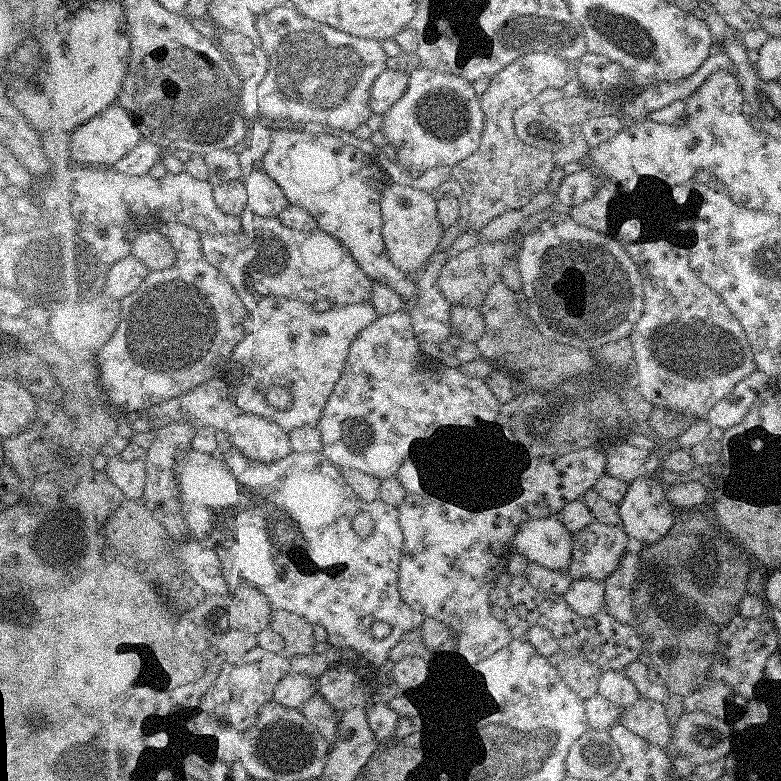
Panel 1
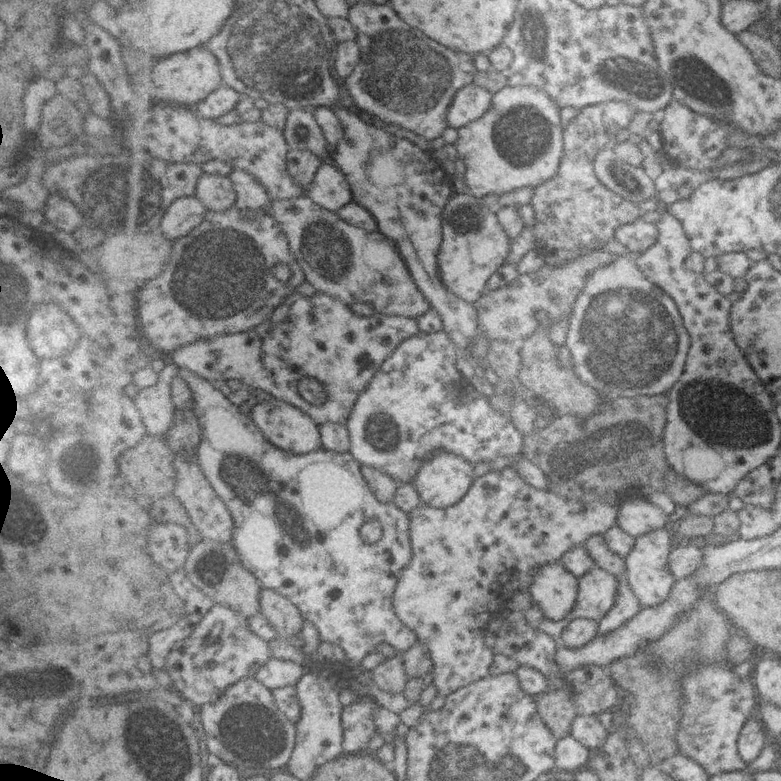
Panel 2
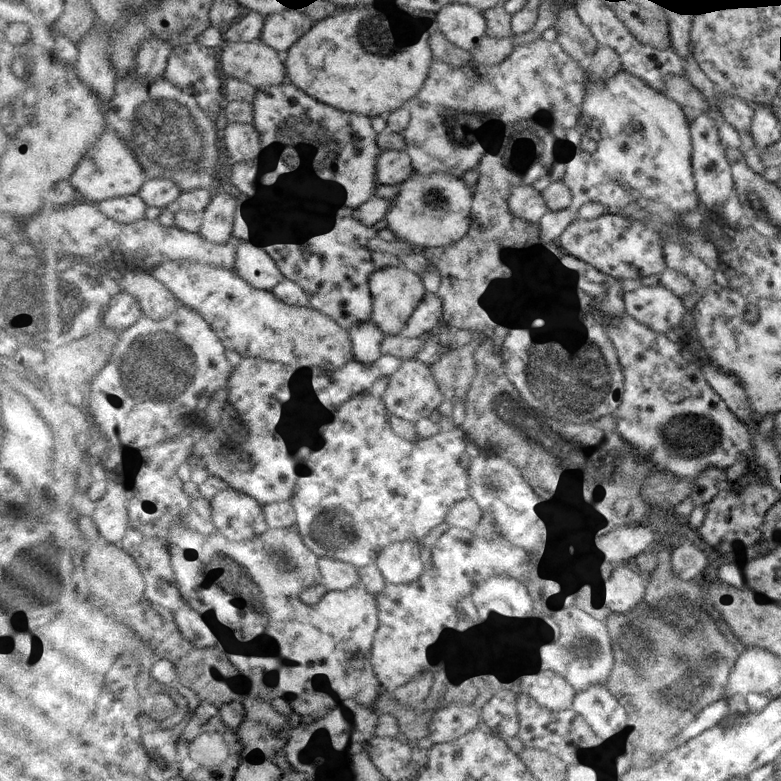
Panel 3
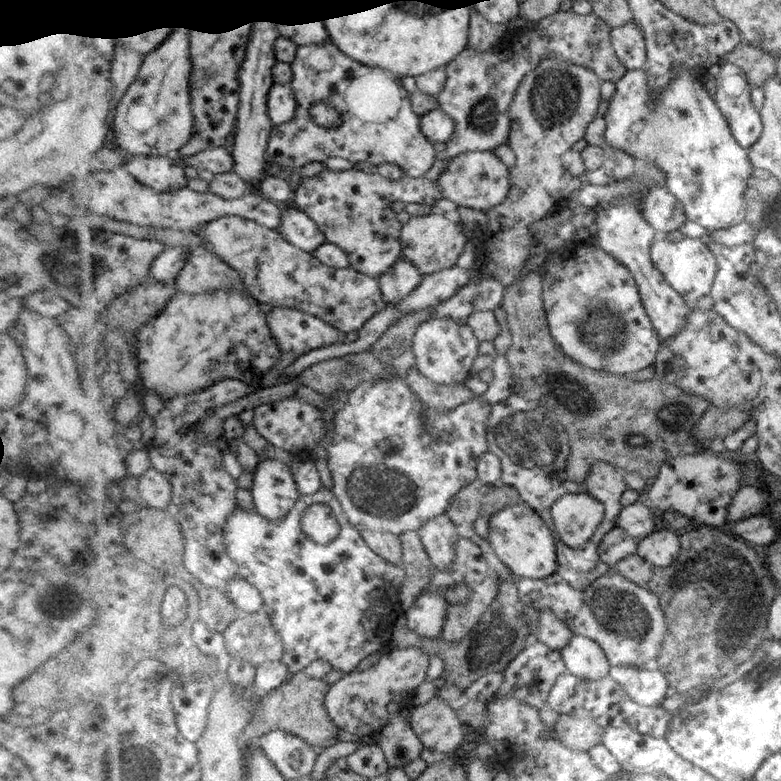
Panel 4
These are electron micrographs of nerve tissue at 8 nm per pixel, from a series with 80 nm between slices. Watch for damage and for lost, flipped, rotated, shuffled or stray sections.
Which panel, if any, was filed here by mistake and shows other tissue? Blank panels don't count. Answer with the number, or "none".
none

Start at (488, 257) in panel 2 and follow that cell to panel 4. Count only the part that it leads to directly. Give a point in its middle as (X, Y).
(434, 243)

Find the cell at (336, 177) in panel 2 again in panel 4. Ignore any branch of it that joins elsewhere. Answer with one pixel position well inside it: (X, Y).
(298, 227)

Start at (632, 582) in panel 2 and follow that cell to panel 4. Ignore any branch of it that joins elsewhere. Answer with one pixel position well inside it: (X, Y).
(662, 548)

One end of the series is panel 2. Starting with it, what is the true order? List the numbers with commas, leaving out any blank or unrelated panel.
2, 1, 3, 4

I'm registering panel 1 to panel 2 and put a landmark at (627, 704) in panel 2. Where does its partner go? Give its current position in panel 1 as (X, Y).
(647, 650)

